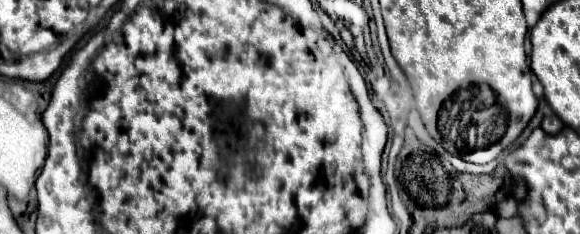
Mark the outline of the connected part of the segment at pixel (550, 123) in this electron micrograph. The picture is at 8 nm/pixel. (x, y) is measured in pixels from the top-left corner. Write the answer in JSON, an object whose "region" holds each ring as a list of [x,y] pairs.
{"region":[[[557,116],[545,117],[542,120],[541,128],[548,134],[557,134],[563,129],[563,122]]]}

